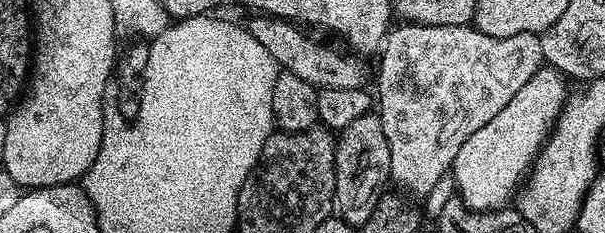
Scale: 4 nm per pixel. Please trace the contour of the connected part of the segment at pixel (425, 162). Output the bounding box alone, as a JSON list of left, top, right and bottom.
[377,22,544,198]

